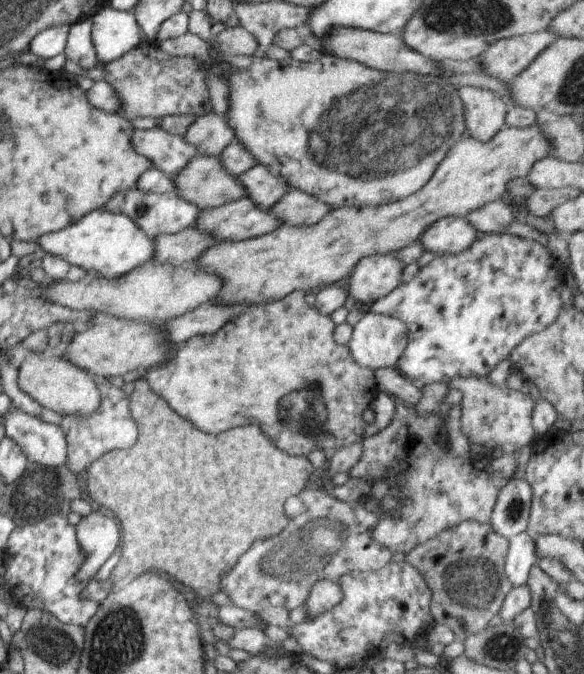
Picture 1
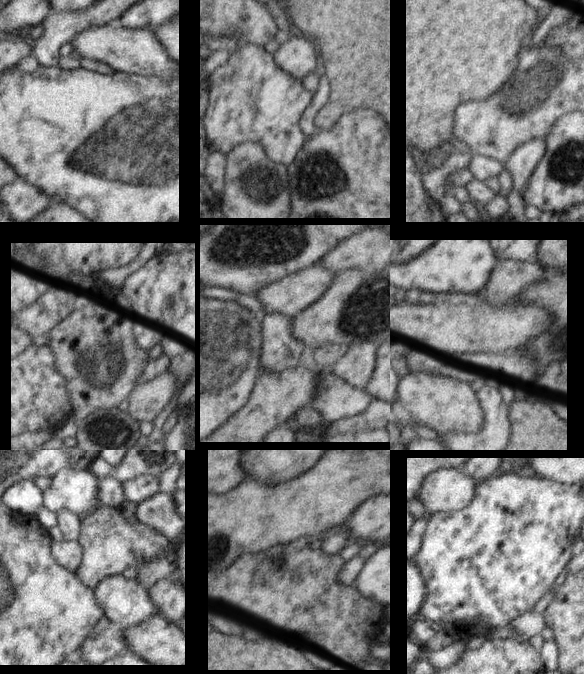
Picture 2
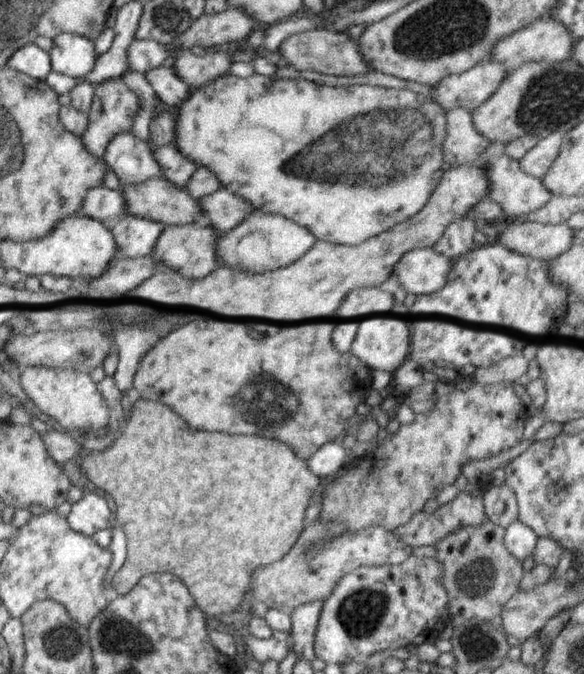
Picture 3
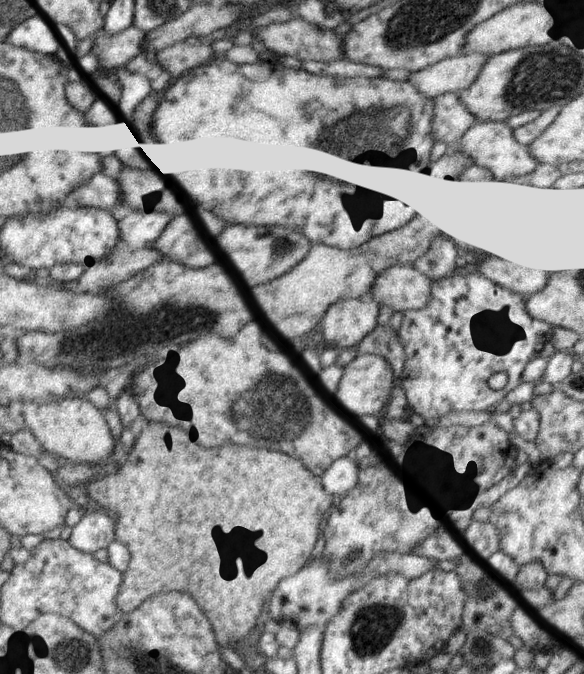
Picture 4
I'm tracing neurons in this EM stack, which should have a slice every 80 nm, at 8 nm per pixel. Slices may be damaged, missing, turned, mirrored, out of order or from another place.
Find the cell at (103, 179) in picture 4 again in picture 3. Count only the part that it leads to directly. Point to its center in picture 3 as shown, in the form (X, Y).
(101, 204)

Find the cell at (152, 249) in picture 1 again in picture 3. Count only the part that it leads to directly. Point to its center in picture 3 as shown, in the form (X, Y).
(81, 247)

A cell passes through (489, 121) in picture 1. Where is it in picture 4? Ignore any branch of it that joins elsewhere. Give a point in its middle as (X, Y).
(452, 121)

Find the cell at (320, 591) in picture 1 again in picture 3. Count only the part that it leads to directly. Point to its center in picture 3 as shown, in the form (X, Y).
(305, 620)

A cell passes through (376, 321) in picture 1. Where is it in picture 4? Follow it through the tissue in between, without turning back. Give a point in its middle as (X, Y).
(366, 385)

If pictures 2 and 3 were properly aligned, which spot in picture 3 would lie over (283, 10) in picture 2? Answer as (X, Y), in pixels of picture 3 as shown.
(79, 468)

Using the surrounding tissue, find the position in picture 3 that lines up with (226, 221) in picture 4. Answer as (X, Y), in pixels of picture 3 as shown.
(241, 208)

